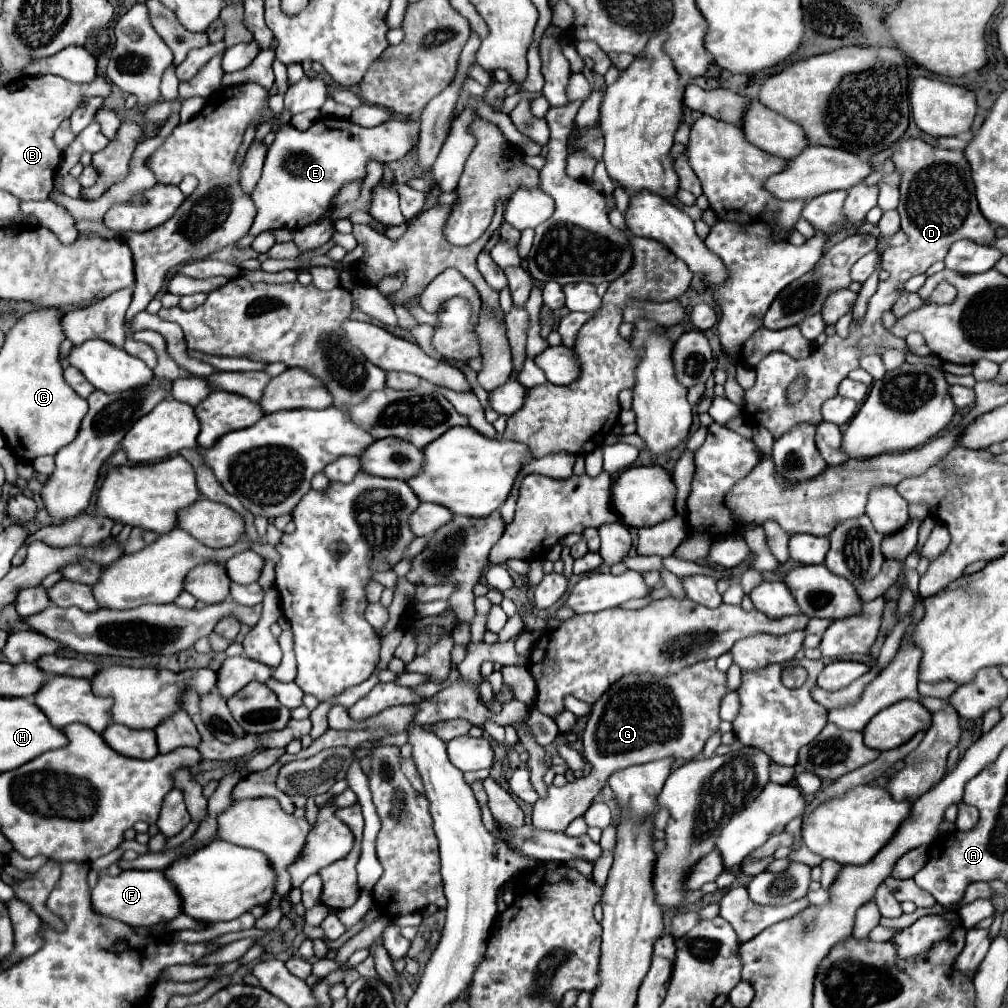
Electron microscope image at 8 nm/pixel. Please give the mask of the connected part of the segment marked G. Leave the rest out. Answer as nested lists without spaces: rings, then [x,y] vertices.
[[[715,660],[697,662],[689,668],[679,670],[677,674],[669,674],[669,676],[653,676],[649,672],[621,676],[591,706],[591,714],[587,718],[587,728],[583,732],[583,756],[591,764],[591,774],[585,778],[577,778],[575,782],[567,782],[562,787],[549,786],[547,796],[543,800],[537,800],[537,804],[533,806],[533,826],[537,830],[565,832],[565,828],[575,818],[585,814],[585,810],[589,808],[593,798],[603,790],[603,786],[609,782],[609,776],[617,770],[623,770],[623,768],[629,768],[635,764],[661,760],[667,756],[673,756],[677,760],[695,758],[703,750],[707,738],[717,730],[719,704],[727,692],[731,692],[727,688],[727,674],[717,670]]]

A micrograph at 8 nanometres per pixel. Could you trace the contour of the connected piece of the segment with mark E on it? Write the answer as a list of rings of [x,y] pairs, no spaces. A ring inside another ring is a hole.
[[[321,118],[303,132],[291,124],[283,126],[269,146],[261,178],[251,194],[257,216],[249,232],[257,236],[273,228],[301,230],[309,226],[327,210],[329,200],[343,184],[365,178],[365,166],[371,158],[379,162],[403,158],[419,138],[420,123],[420,119],[412,122],[389,120],[375,128],[363,128],[345,118],[327,118],[327,124]]]

